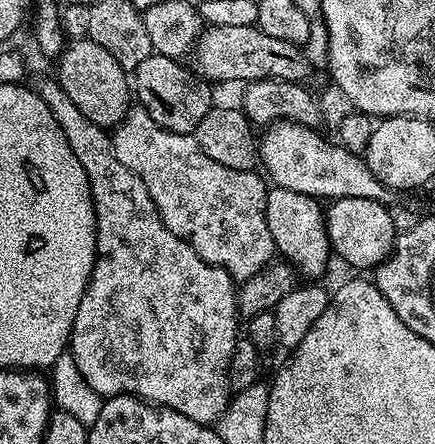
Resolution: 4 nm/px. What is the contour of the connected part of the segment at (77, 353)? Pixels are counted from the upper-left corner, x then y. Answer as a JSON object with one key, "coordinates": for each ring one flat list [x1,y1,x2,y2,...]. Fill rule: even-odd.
{"coordinates":[[49,78,49,80,43,81,39,85,39,91,43,102,47,102,51,114,55,114,55,122,59,122,71,150,75,150,75,158,79,158,80,164,83,165,83,171,87,173,87,182,91,186,93,209,97,219,97,257,89,275,89,288,83,294,83,302,79,302,79,310,75,314,75,322,69,335,67,349,75,360,79,374,86,380,88,386,97,391,102,398,140,396,142,400,147,400,150,404,158,404,160,408,170,408,179,414,187,414,187,418,191,418,200,424,216,425,231,401,229,363,239,339,239,333,237,333,237,320,239,321,237,311,238,285,233,276,227,274,227,270,223,270,214,264,208,264,206,260,199,258,199,254,195,254,195,250,191,250,191,246,186,240,171,234,171,230,167,230,167,226,163,222,151,194,147,194,147,186,143,186,139,174,131,174,131,170,127,170,127,166,123,166,123,162,119,162,119,158,115,158,110,133,87,119,79,111,79,106,75,106,75,102,71,102,71,98,67,98,67,94,63,94,63,90,57,85,56,79]]}

